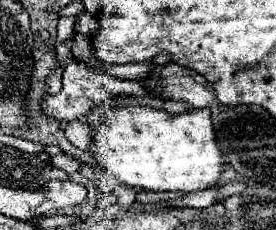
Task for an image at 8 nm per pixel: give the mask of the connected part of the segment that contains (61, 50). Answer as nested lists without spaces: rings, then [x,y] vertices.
[[[67,38],[67,40],[61,42],[59,48],[57,48],[57,60],[59,60],[59,64],[61,64],[63,68],[71,62],[71,42],[73,42],[73,38]]]

